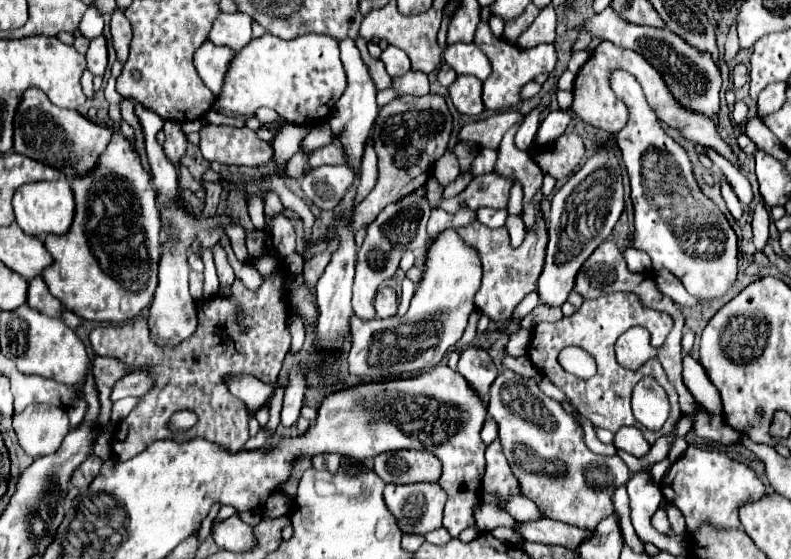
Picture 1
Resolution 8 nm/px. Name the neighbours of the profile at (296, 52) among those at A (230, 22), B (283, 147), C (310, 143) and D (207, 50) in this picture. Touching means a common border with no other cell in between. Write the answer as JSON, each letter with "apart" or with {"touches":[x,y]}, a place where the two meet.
{"A":{"touches":[245,46]},"B":{"touches":[299,125]},"C":{"touches":[320,122]},"D":{"touches":[225,76]}}

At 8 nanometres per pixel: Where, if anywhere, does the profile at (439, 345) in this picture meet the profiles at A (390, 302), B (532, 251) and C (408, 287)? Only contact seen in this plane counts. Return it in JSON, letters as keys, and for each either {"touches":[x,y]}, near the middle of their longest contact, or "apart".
{"A":{"touches":[385,318]},"B":{"touches":[480,262]},"C":{"touches":[409,304]}}

